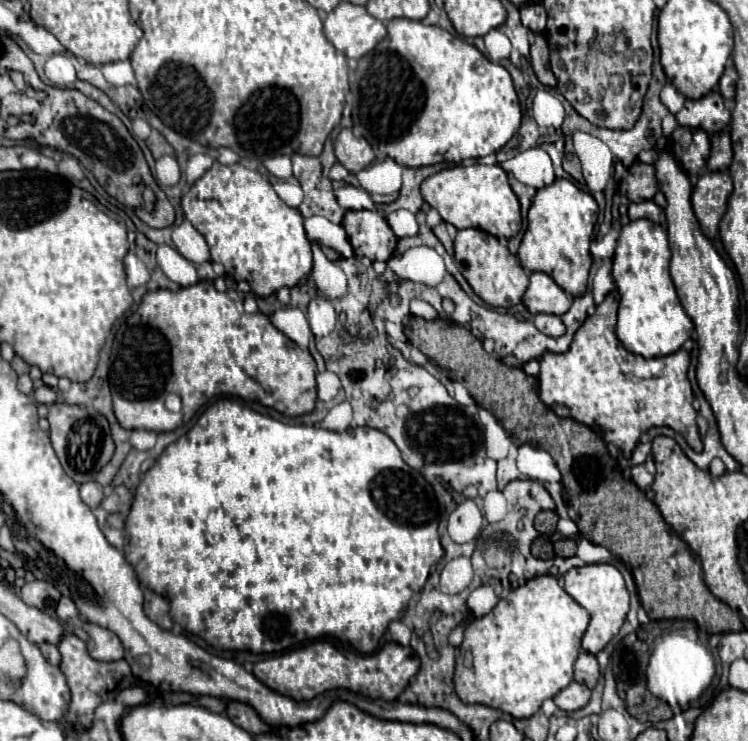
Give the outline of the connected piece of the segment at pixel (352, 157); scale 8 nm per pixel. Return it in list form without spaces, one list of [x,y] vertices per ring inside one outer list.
[[[344,128],[338,134],[338,138],[334,142],[334,152],[336,152],[338,162],[352,174],[360,172],[374,160],[374,152],[372,152],[370,144],[364,138],[356,138],[352,134],[352,130],[348,130],[348,128]]]

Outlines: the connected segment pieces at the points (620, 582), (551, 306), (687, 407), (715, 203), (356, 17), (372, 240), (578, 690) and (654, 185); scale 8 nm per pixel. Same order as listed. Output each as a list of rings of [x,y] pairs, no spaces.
[[[586,564],[572,568],[564,574],[564,590],[590,614],[588,630],[582,638],[582,648],[590,654],[598,654],[618,632],[630,609],[630,595],[622,574],[612,564]]]
[[[532,272],[530,286],[522,298],[522,304],[528,308],[532,316],[536,314],[562,316],[570,308],[570,298],[548,274]]]
[[[610,292],[602,304],[598,304],[596,314],[588,316],[586,322],[580,326],[580,330],[574,334],[572,346],[564,354],[552,354],[546,352],[540,358],[540,398],[546,406],[550,406],[560,418],[572,418],[580,424],[586,424],[594,428],[606,442],[616,444],[622,452],[624,458],[632,456],[632,450],[638,444],[640,434],[648,432],[650,428],[658,426],[668,426],[676,432],[680,432],[688,446],[694,452],[702,450],[702,438],[698,434],[696,426],[696,410],[692,408],[692,386],[688,380],[688,366],[690,366],[690,356],[686,350],[678,350],[676,354],[670,356],[660,356],[660,358],[644,358],[638,354],[632,354],[624,350],[618,344],[614,326],[616,326],[616,310],[618,310],[620,296],[618,292]]]
[[[704,172],[692,190],[692,208],[708,238],[718,234],[720,218],[726,210],[726,200],[732,192],[732,178],[728,172]]]
[[[340,2],[324,20],[324,36],[348,58],[362,58],[384,40],[386,26],[370,16],[364,6]]]
[[[350,210],[344,216],[342,226],[344,226],[356,254],[362,254],[362,256],[370,258],[372,262],[376,262],[376,260],[386,262],[394,254],[398,238],[394,236],[386,218],[378,216],[378,214],[380,212]]]
[[[570,682],[564,690],[560,690],[554,696],[556,706],[560,710],[566,710],[566,712],[584,708],[588,704],[588,700],[590,700],[590,690],[584,684],[578,684],[578,682]]]
[[[634,162],[628,170],[628,178],[624,180],[622,186],[624,186],[628,200],[632,200],[632,202],[652,200],[654,194],[658,192],[658,180],[656,180],[654,166],[644,164],[644,162]]]

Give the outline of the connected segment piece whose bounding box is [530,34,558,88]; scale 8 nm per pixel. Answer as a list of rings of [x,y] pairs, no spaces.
[[[536,34],[536,40],[530,48],[530,62],[532,62],[532,70],[536,74],[536,78],[546,84],[546,86],[552,86],[556,88],[556,76],[552,74],[552,68],[550,68],[550,50],[548,50],[548,42],[542,34]]]

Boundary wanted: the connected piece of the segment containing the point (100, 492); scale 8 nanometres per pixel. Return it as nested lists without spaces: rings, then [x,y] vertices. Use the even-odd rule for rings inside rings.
[[[84,482],[84,486],[80,486],[80,496],[84,504],[88,504],[90,508],[96,508],[104,498],[104,488],[98,482]]]

